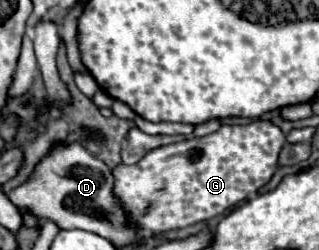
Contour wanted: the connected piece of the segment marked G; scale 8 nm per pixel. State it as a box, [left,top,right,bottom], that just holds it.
[114,120,286,234]

